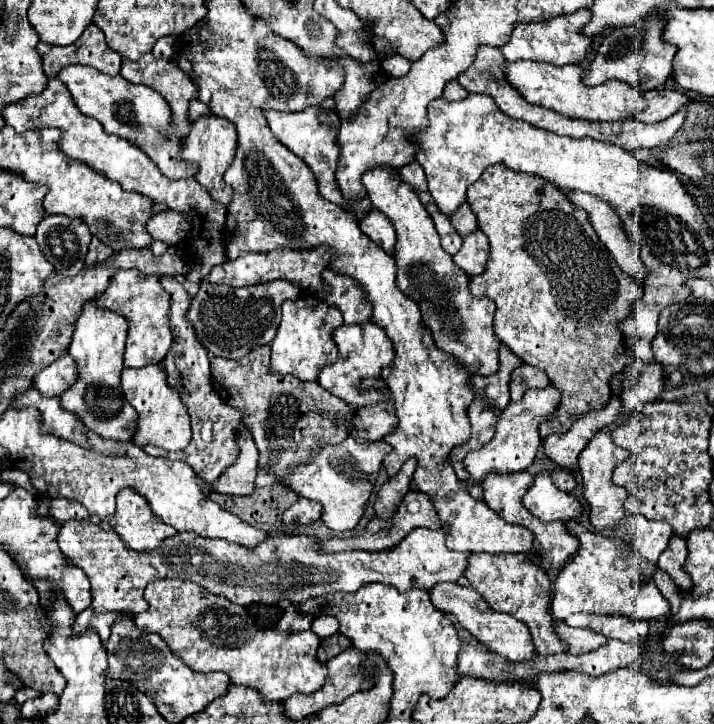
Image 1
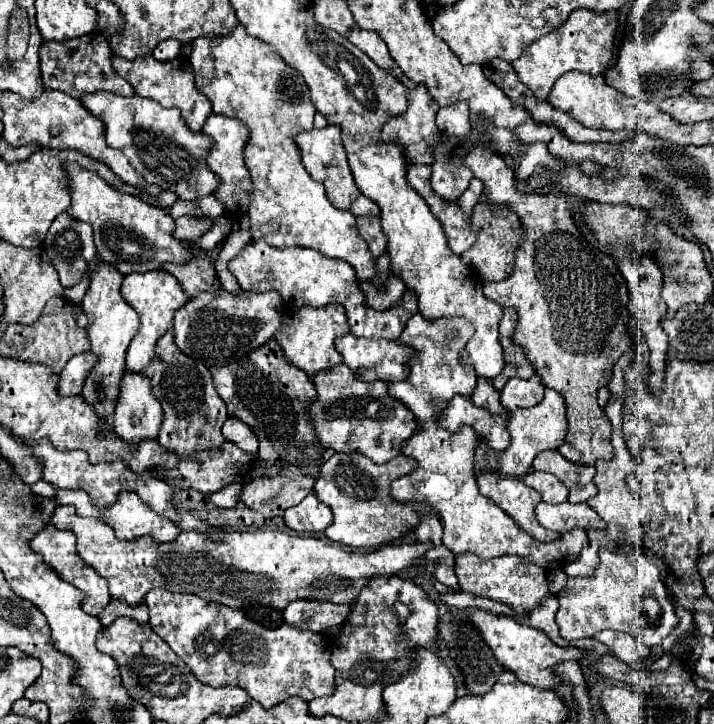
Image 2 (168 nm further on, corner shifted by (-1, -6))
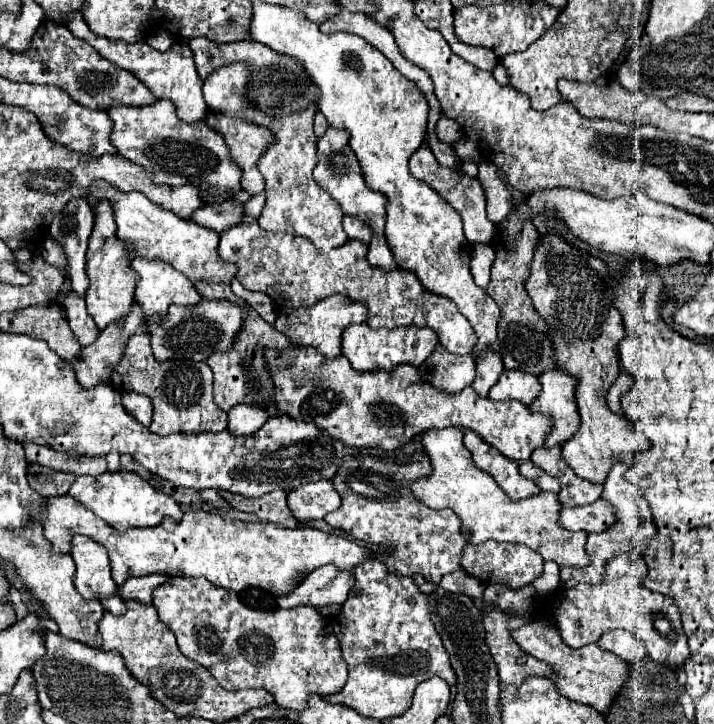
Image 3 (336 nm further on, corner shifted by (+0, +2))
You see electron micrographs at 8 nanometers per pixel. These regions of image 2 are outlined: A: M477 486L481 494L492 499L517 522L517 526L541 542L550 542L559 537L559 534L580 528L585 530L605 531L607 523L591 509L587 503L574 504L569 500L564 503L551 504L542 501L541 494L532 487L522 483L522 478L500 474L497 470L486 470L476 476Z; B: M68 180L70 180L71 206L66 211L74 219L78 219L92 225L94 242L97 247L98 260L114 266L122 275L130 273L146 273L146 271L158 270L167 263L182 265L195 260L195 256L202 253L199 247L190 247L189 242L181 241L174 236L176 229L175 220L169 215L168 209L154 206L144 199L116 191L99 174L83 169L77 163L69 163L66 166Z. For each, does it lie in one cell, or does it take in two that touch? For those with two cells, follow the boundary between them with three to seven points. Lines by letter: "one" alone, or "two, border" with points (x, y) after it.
A: two, border (541, 499), (534, 508), (536, 520), (546, 528), (560, 533)
B: one

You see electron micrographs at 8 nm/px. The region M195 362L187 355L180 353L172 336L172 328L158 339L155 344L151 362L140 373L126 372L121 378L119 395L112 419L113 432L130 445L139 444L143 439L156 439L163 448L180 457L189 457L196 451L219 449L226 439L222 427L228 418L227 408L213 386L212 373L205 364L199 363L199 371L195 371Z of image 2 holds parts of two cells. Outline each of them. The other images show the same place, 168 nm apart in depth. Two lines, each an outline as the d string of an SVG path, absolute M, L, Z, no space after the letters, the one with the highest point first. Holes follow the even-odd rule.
M170 328L155 344L154 356L152 356L151 362L139 373L151 380L152 395L159 400L159 404L163 409L164 418L160 424L157 442L163 448L180 457L189 457L194 455L196 451L219 449L226 441L222 434L222 427L228 418L227 408L213 386L210 368L207 369L205 364L199 363L199 371L195 371L195 362L196 360L188 358L187 355L177 350L174 336L172 336L172 328Z
M126 372L121 378L119 395L112 419L113 432L130 445L139 444L143 439L156 439L161 422L163 409L159 400L152 395L151 380L139 373Z

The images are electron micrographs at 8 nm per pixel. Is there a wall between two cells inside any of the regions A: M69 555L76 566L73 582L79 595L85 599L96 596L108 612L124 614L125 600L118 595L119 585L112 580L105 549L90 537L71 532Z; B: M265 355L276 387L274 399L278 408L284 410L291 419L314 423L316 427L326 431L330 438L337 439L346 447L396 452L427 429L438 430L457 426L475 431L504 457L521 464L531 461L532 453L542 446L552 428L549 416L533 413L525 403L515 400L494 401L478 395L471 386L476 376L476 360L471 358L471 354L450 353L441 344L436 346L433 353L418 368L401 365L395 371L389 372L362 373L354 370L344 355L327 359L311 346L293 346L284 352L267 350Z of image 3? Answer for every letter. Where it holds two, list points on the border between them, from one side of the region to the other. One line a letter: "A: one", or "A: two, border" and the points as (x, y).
A: one
B: two, border (417, 368), (418, 376), (424, 382), (447, 392), (458, 392), (464, 386), (470, 386)

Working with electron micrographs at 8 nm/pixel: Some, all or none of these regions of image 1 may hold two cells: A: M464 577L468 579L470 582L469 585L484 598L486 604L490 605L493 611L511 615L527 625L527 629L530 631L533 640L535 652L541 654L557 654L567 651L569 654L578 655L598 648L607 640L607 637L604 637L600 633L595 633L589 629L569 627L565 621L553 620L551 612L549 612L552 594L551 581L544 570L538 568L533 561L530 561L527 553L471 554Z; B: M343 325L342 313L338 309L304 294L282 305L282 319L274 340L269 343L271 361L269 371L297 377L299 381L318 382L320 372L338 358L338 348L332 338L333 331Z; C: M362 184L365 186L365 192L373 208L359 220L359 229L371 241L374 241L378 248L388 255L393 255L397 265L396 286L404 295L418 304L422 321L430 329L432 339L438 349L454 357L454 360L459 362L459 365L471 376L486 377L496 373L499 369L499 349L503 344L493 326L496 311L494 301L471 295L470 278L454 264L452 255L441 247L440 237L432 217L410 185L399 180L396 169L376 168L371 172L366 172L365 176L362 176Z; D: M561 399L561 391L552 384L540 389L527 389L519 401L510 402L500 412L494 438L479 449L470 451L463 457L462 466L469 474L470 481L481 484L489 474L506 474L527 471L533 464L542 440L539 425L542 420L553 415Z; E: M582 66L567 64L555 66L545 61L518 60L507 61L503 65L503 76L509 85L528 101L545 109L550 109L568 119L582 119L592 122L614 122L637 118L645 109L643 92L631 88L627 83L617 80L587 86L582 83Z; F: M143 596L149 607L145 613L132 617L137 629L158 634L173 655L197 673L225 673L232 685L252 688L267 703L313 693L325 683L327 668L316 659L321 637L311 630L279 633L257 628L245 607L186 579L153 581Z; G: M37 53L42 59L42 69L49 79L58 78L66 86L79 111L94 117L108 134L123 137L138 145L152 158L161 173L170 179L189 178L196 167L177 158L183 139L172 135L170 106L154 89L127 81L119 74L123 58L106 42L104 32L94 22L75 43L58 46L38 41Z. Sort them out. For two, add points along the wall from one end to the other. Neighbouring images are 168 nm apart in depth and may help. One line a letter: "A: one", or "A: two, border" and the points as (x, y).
A: two, border (553, 620), (550, 626), (566, 650)
B: one
C: two, border (372, 208), (377, 208), (389, 220), (395, 231), (393, 254)
D: one
E: one
F: one
G: two, border (119, 74), (106, 74), (88, 64), (74, 63), (66, 65), (56, 77)

